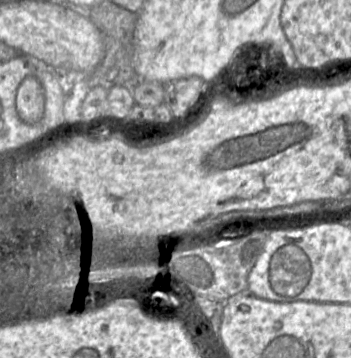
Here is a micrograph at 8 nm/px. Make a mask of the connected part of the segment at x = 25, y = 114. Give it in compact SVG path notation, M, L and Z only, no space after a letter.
M27 76L16 92L16 110L19 118L28 124L39 122L45 110L44 91L34 76Z

